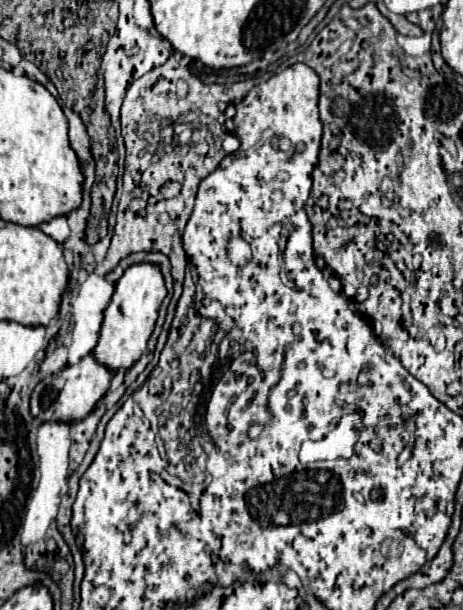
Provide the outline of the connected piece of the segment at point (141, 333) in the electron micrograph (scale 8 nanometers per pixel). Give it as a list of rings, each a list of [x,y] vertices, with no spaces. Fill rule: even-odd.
[[[135,264],[125,270],[125,274],[117,280],[113,298],[103,314],[103,324],[99,332],[99,342],[93,348],[93,358],[117,372],[121,368],[131,368],[147,348],[147,340],[157,322],[157,310],[165,298],[165,282],[161,270],[155,264]]]

